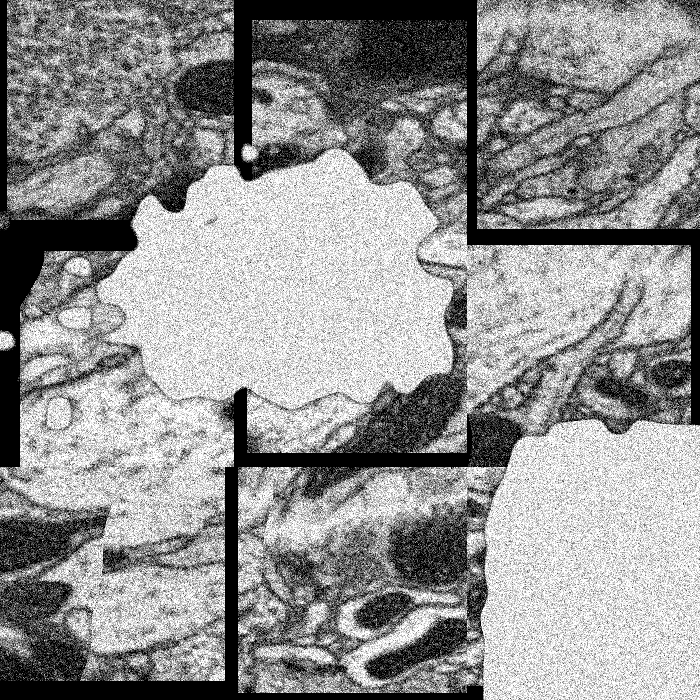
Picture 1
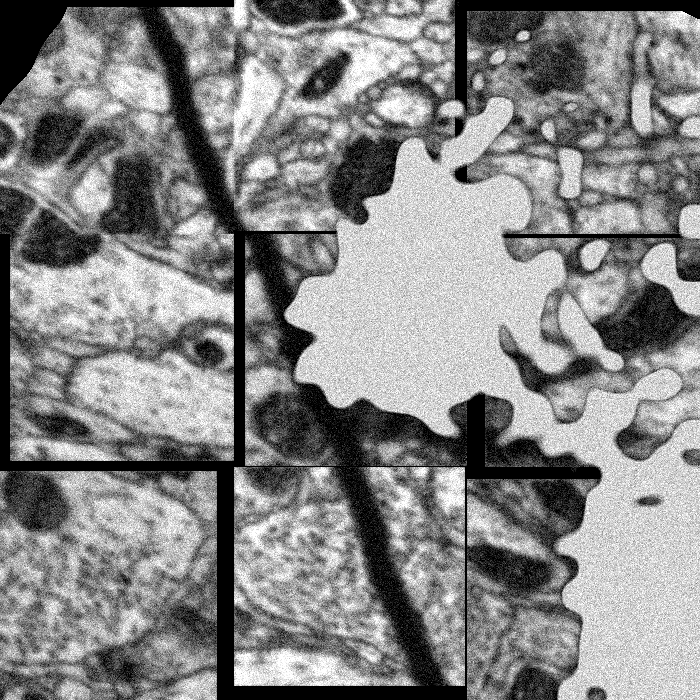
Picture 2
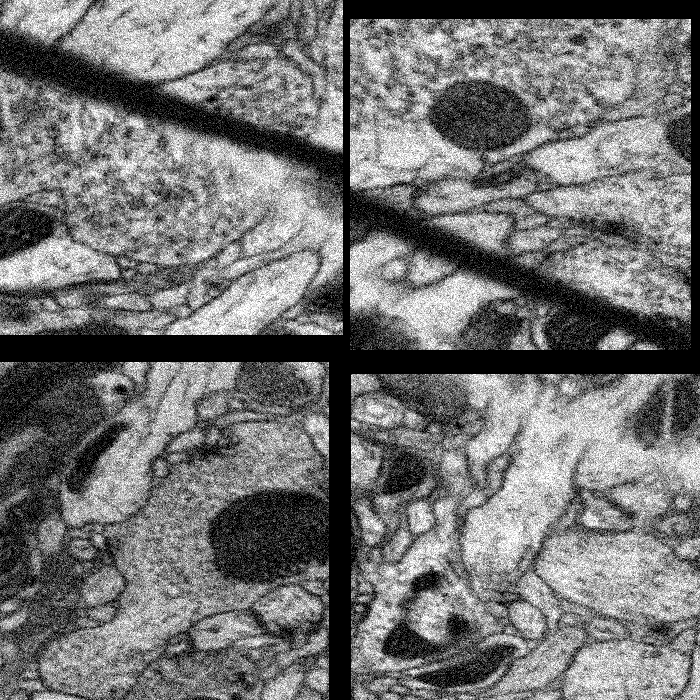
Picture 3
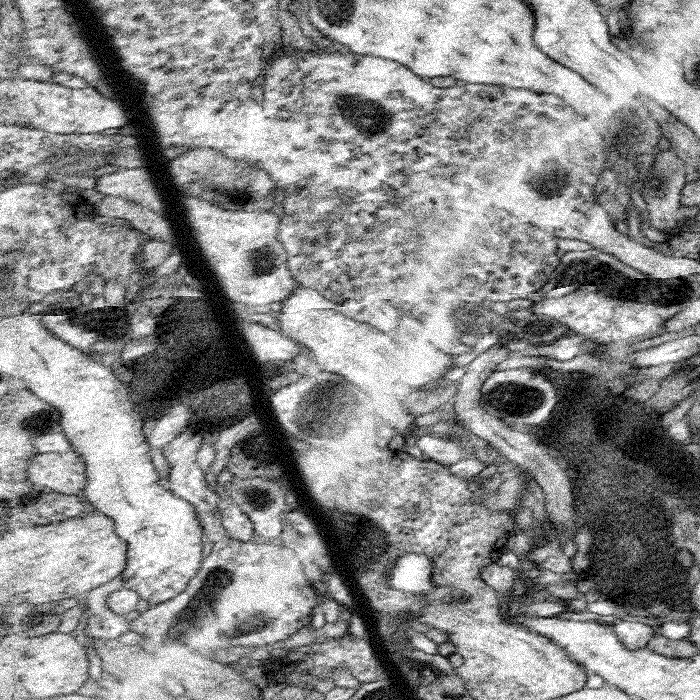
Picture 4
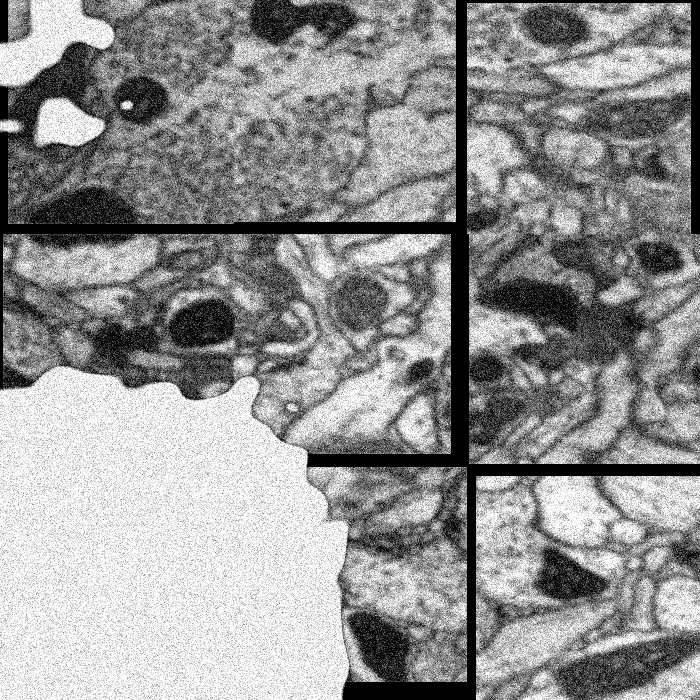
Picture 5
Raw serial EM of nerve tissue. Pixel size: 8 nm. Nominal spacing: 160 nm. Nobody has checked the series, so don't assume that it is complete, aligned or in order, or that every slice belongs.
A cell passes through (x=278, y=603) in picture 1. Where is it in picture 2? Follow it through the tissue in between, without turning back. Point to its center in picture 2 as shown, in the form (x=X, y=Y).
(x=410, y=104)

